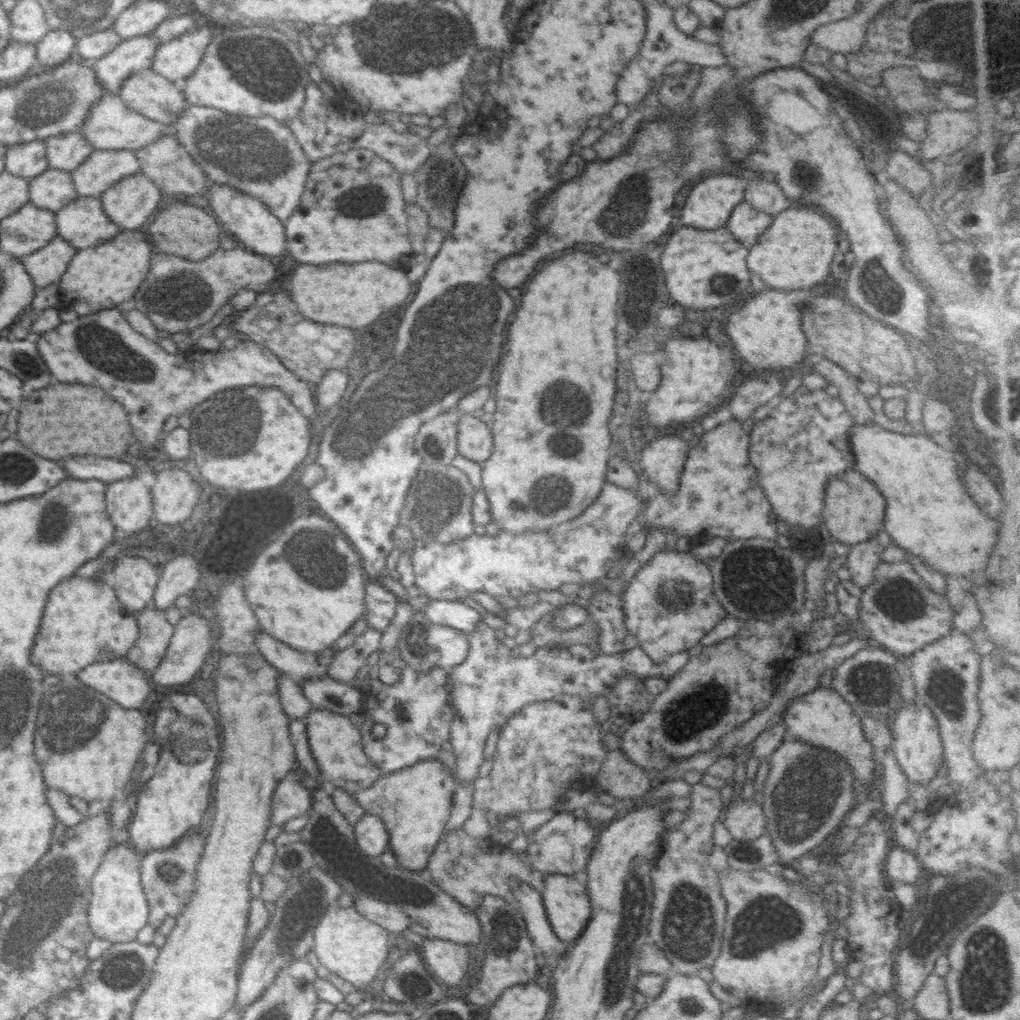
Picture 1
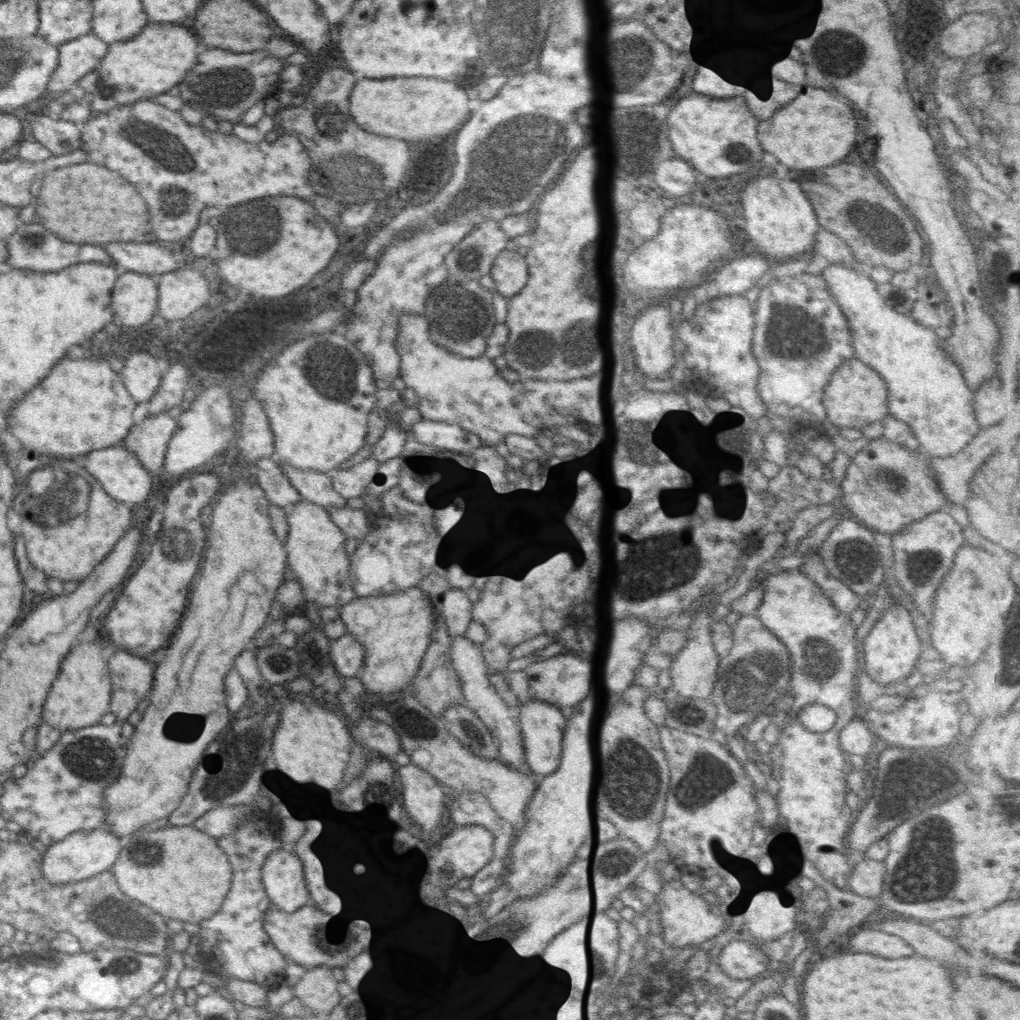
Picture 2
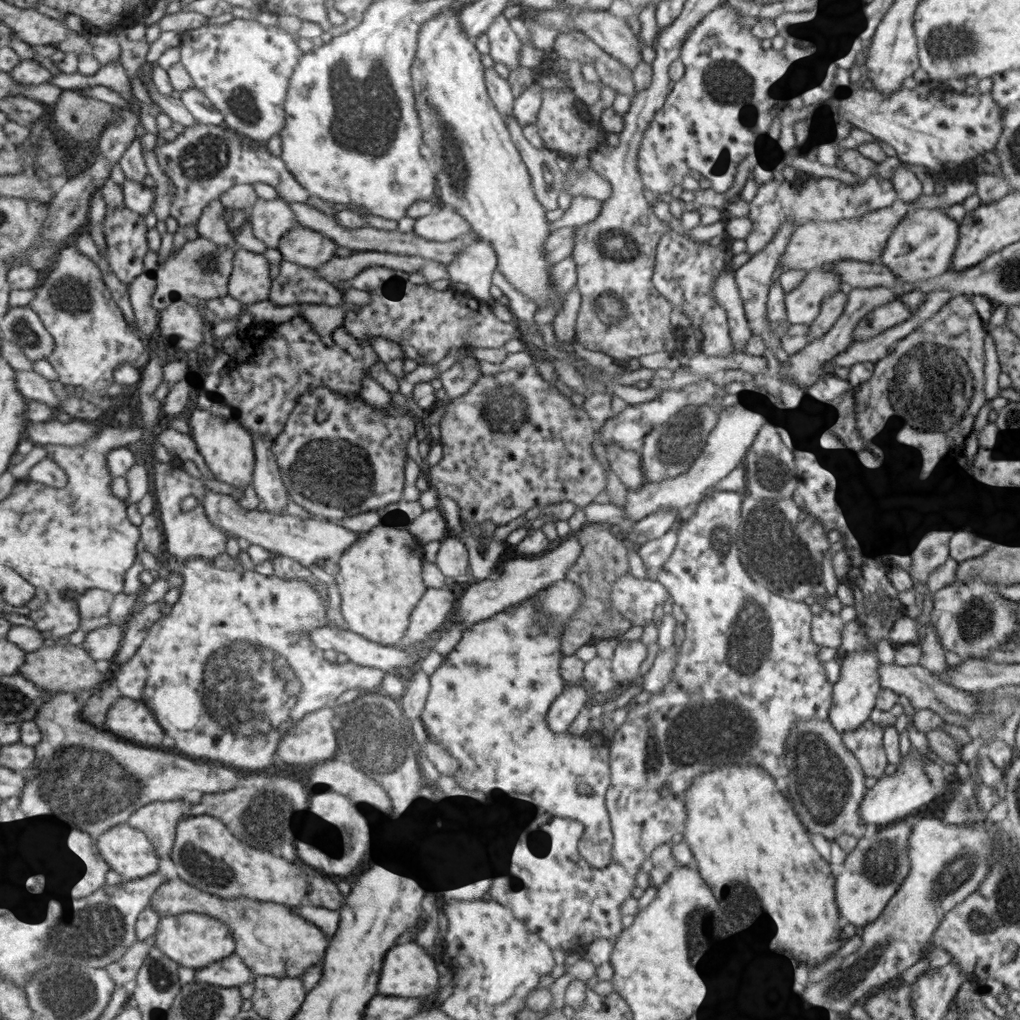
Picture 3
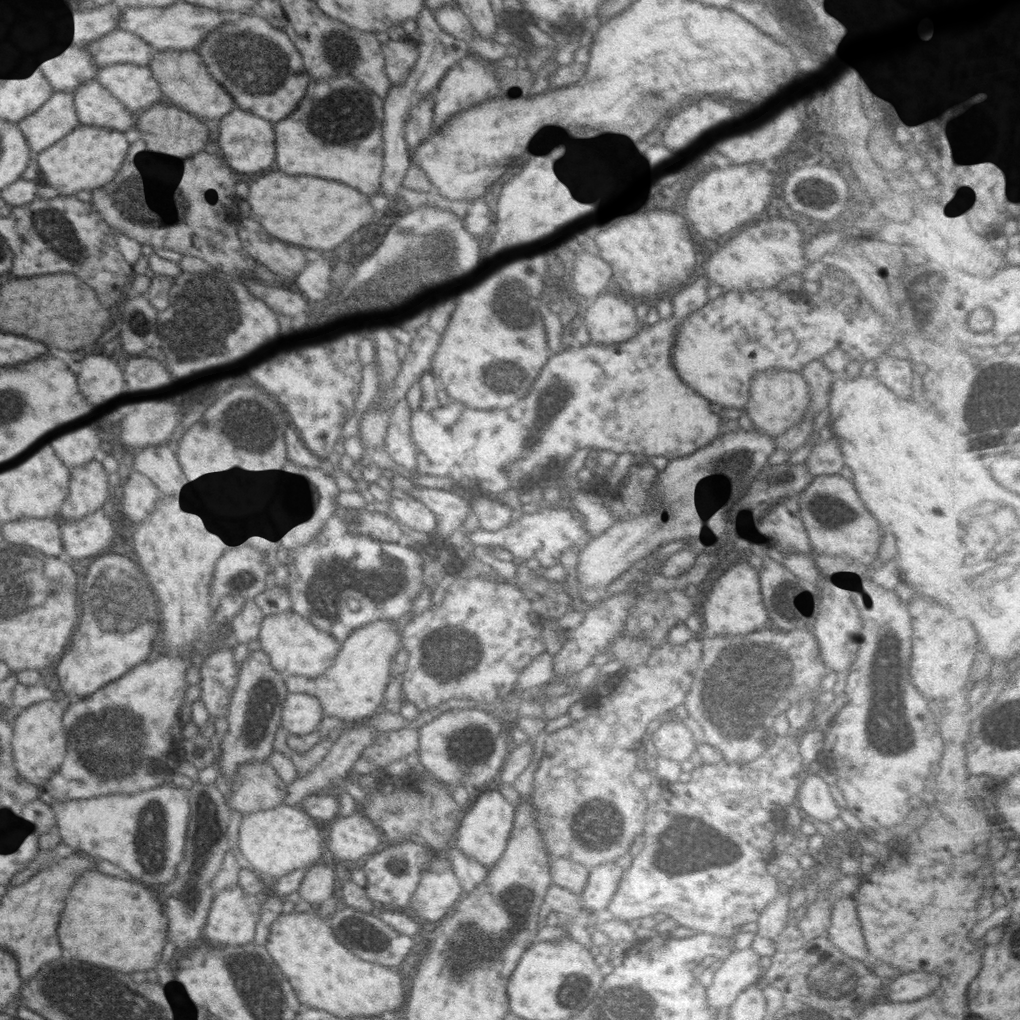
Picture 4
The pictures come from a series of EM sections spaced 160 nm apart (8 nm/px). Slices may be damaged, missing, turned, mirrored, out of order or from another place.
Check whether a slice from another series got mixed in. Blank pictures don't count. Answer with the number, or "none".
3

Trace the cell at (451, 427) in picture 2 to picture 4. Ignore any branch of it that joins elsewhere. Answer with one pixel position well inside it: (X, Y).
(412, 513)

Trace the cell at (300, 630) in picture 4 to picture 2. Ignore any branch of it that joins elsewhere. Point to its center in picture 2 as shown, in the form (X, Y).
(317, 561)

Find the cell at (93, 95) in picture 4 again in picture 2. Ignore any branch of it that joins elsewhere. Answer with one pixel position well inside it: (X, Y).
(117, 16)

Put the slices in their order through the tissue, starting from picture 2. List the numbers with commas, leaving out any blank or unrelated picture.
2, 1, 4

